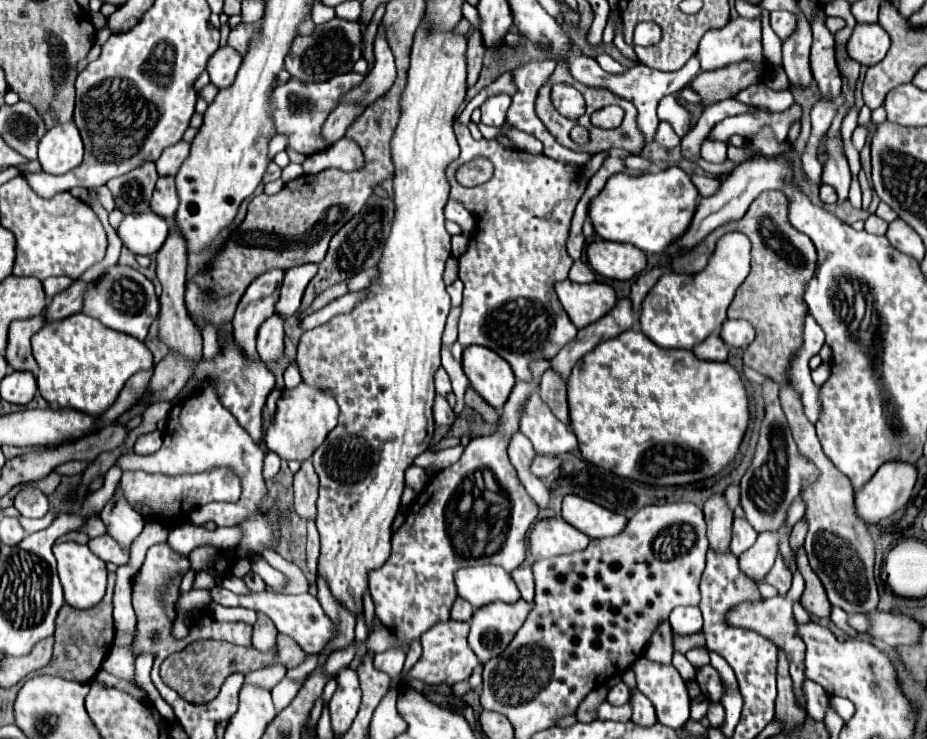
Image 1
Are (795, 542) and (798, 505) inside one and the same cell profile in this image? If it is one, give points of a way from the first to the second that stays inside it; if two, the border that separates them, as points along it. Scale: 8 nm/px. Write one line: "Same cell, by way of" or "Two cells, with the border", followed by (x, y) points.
Two cells, with the border (788, 534), (791, 534), (794, 525), (796, 525), (796, 523), (798, 523), (798, 521), (800, 521), (802, 517), (805, 517)

